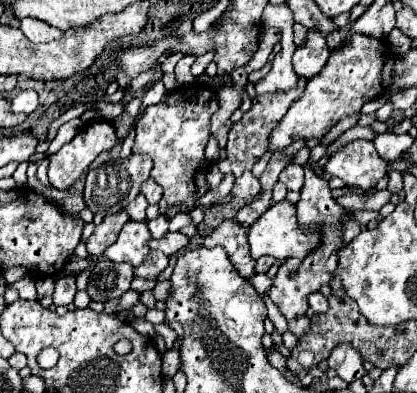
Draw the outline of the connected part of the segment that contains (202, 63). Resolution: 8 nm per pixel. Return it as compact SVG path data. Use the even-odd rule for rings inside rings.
M206 52L204 56L200 56L200 58L196 58L196 62L192 64L192 74L194 76L198 76L198 74L202 74L204 70L206 70L206 66L212 62L212 58L214 58L214 52Z

